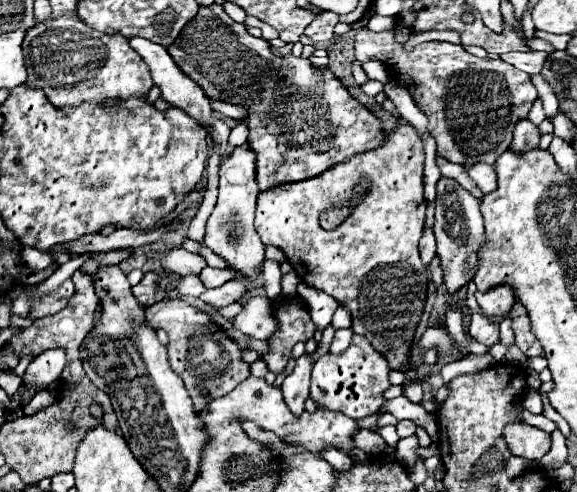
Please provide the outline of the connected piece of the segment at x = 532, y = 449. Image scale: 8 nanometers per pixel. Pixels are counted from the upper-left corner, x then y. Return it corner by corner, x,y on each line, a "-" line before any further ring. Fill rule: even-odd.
514,422
514,424
508,424
502,430
502,434
508,444
508,450
514,456
520,456
526,460
540,460
550,450
550,434
534,426

